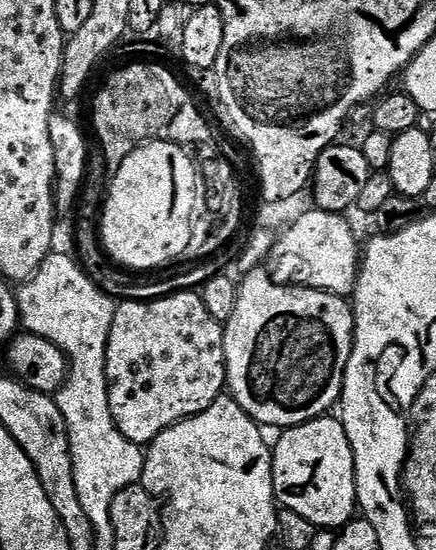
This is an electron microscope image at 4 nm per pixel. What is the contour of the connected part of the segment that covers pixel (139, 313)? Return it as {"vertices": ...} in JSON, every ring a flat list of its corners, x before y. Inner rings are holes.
{"vertices":[[183,289,163,299,126,299,117,304,108,352,108,375,112,380,109,384,110,404,116,425,129,443,149,445,164,433,164,429,207,411,223,398,226,371,228,335,223,320,210,312,199,292,197,295]]}

